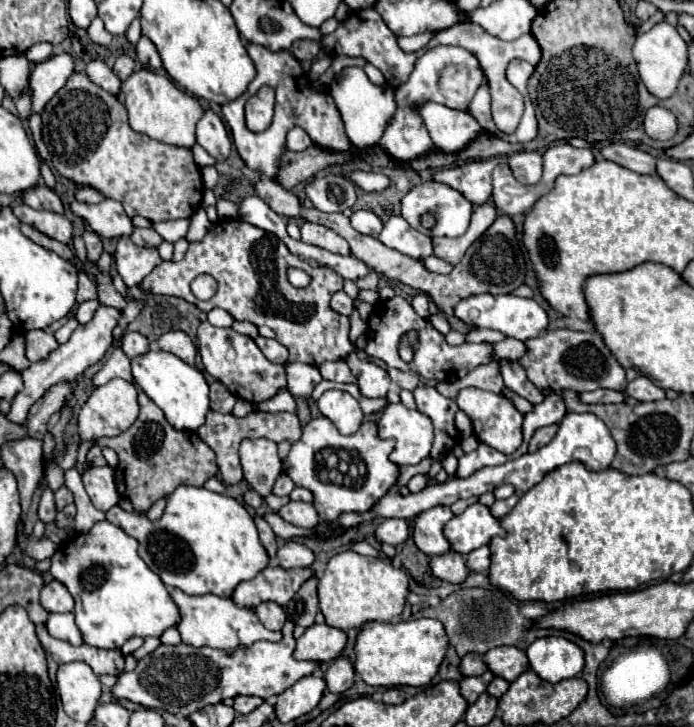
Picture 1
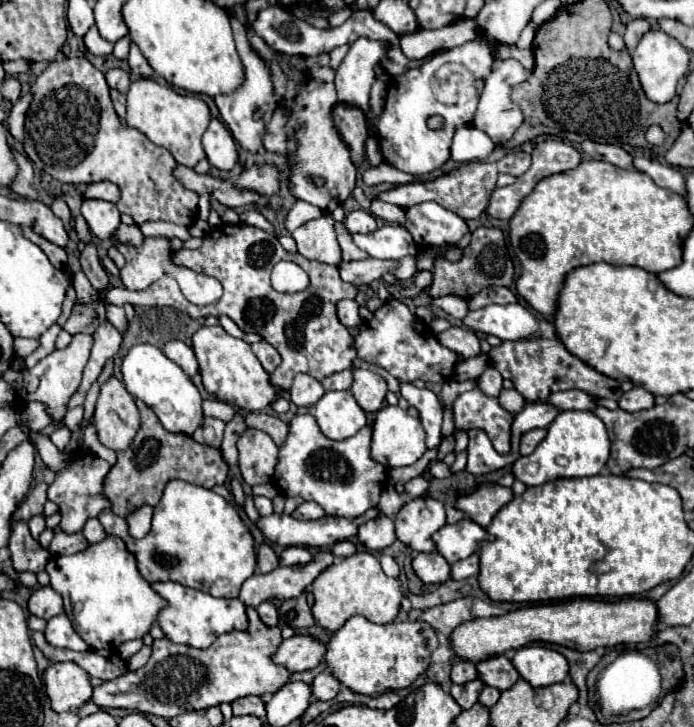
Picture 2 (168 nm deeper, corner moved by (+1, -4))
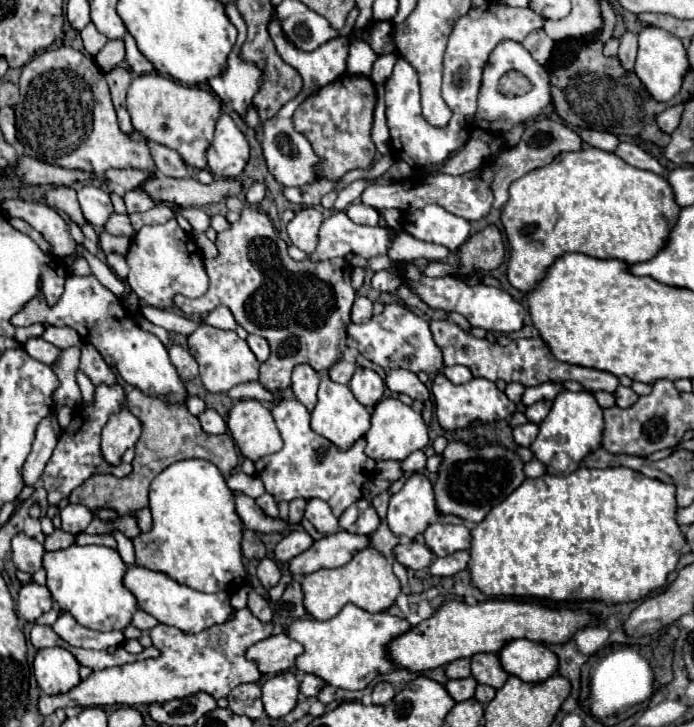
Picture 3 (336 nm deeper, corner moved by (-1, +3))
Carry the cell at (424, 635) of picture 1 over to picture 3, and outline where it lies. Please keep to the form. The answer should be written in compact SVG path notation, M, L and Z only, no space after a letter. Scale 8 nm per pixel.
M347 604L335 618L319 622L319 620L295 620L287 634L303 644L305 652L297 658L297 668L307 674L317 674L327 684L343 688L343 690L363 690L367 688L379 674L385 674L393 668L393 660L387 656L389 644L407 634L413 626L399 616L391 616L389 612L371 614L353 604Z

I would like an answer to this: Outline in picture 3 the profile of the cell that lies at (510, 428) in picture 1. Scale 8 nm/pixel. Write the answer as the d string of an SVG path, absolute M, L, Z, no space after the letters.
M437 374L433 378L433 388L431 388L433 396L435 396L435 406L437 406L437 418L439 424L445 430L457 430L457 428L465 428L469 422L473 420L481 420L481 422L497 422L497 420L505 420L507 416L511 416L515 412L515 404L501 392L497 390L495 382L491 380L483 380L483 378L473 378L467 384L453 384L449 382L443 374Z

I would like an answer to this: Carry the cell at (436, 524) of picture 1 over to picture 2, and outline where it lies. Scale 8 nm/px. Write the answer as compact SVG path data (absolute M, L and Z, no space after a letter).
M421 495L409 499L395 515L395 535L407 547L431 553L435 551L431 535L445 525L445 507L441 501Z

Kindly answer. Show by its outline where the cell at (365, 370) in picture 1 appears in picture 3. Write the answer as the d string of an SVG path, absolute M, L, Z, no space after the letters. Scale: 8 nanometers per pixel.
M357 368L357 372L353 374L351 382L349 382L351 392L355 394L355 398L367 406L369 410L383 398L385 392L385 380L369 368Z

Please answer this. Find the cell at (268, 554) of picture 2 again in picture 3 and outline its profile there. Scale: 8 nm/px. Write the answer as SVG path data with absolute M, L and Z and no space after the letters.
M263 558L259 562L259 566L257 566L257 576L259 576L261 584L269 590L273 584L279 582L281 570L279 570L279 566L277 566L277 562L273 558Z

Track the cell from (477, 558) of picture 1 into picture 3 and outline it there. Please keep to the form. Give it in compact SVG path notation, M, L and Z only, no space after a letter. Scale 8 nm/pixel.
M455 552L445 558L435 558L433 564L429 566L429 572L435 576L455 576L461 570L467 570L471 560L469 552Z

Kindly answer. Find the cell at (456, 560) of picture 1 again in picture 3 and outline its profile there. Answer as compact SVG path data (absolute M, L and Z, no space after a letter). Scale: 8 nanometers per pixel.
M411 542L411 544L399 544L393 550L395 560L399 560L405 568L413 568L413 570L427 570L435 556L433 552L427 548L425 542Z

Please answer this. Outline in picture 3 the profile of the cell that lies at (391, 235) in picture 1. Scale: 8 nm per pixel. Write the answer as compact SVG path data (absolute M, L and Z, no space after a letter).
M335 212L323 222L319 232L319 244L311 258L343 258L349 252L363 258L373 258L387 254L391 244L391 230L387 226L359 226L351 222L345 212Z

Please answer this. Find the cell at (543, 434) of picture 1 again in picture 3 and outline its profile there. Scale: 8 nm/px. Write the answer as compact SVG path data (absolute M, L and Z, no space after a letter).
M527 422L527 424L523 424L523 426L513 428L513 438L515 438L515 442L517 442L519 446L529 446L529 444L535 440L537 432L539 432L539 426L533 424L533 422Z

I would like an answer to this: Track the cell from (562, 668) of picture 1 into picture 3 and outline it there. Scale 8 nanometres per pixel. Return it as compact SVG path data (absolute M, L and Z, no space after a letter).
M511 640L499 658L503 668L523 682L543 682L555 674L555 652L541 642Z

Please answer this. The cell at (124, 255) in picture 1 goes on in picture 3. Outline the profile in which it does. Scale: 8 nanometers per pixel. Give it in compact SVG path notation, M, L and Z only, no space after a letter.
M175 220L157 226L143 226L127 252L129 288L149 306L171 308L173 296L183 294L187 298L199 298L209 288L209 276L203 266L203 256L193 238L183 232Z

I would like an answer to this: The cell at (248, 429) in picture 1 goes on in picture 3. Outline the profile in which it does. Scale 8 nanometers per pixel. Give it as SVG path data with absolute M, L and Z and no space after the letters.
M205 410L199 416L199 422L207 434L227 434L227 424L215 410Z

